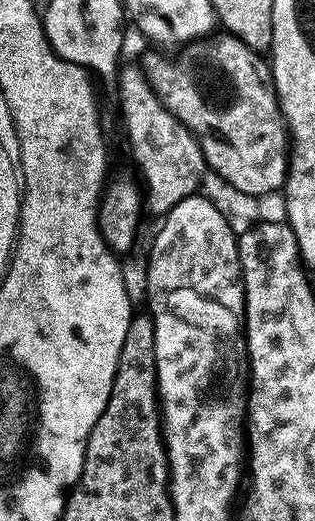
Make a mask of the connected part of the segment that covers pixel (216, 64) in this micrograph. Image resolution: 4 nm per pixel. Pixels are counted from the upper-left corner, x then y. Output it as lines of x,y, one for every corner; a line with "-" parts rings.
198,39
186,44
174,57
149,53
143,70
150,86
162,104
194,134
202,151
205,164
222,176
231,186
257,198
273,193
285,184
287,172
287,126
277,103
277,90
273,87
271,65
260,52
248,45
218,45
214,39

